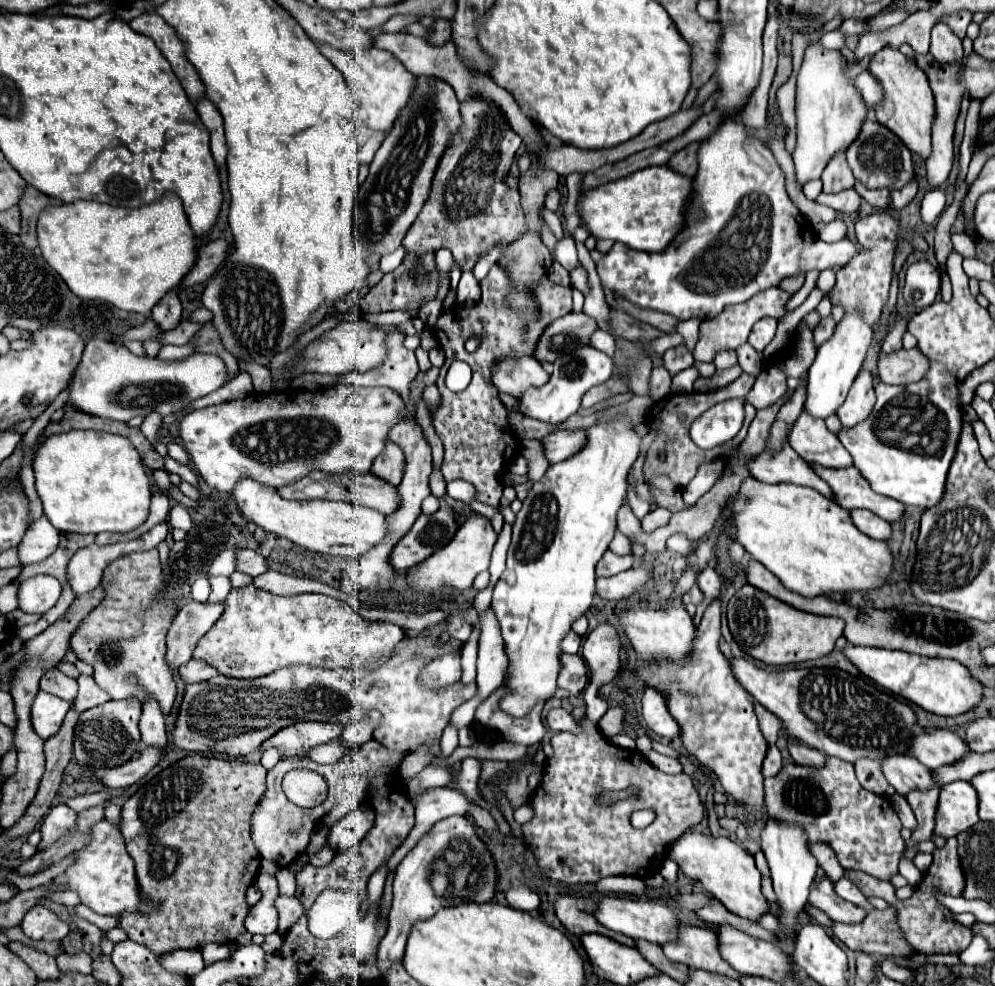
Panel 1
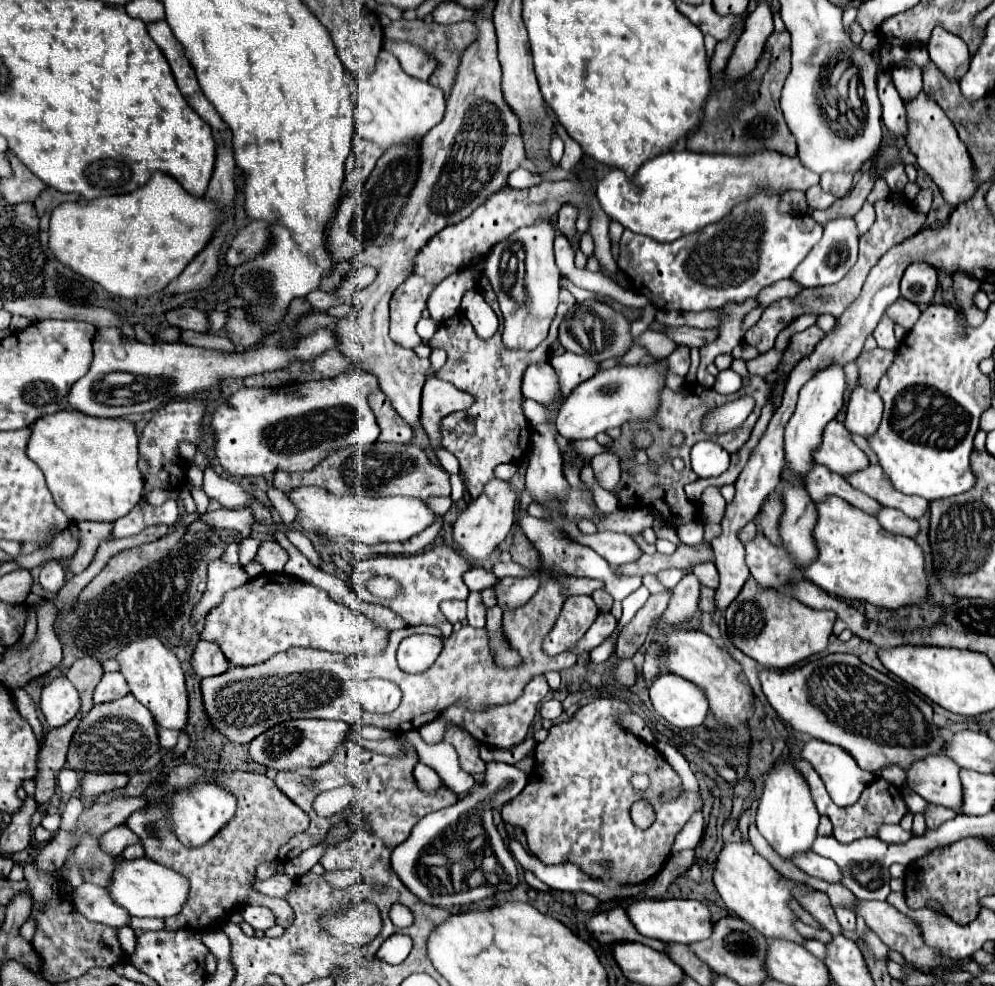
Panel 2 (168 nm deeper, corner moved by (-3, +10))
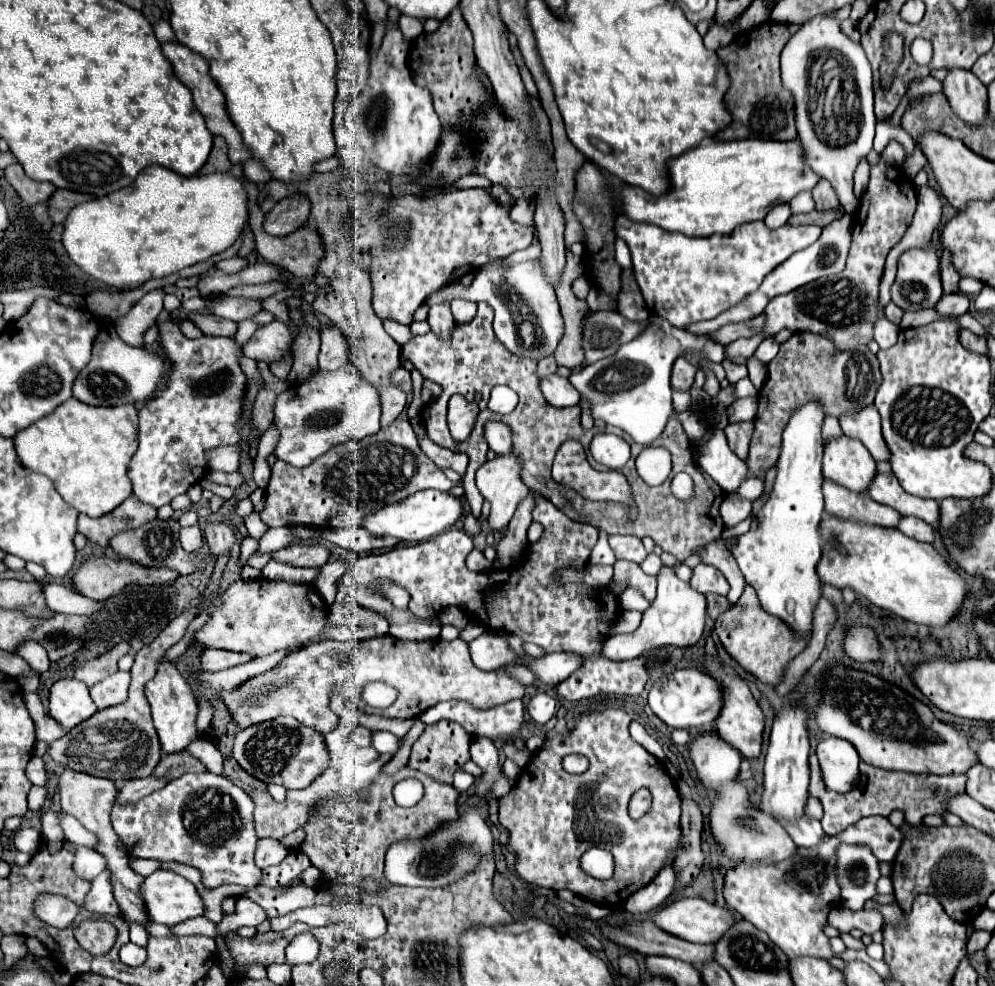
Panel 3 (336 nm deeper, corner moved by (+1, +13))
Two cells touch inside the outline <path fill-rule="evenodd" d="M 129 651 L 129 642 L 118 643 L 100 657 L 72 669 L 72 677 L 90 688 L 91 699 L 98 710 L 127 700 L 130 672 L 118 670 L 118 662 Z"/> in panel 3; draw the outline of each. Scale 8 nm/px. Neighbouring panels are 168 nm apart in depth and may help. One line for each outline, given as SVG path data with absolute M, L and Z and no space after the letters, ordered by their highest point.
M122 642L108 650L100 657L91 659L81 666L72 669L72 677L85 683L88 688L93 687L99 680L105 679L118 671L118 662L130 651L129 642Z
M118 670L93 685L90 688L90 696L98 710L106 709L124 703L128 697L129 687L130 672Z

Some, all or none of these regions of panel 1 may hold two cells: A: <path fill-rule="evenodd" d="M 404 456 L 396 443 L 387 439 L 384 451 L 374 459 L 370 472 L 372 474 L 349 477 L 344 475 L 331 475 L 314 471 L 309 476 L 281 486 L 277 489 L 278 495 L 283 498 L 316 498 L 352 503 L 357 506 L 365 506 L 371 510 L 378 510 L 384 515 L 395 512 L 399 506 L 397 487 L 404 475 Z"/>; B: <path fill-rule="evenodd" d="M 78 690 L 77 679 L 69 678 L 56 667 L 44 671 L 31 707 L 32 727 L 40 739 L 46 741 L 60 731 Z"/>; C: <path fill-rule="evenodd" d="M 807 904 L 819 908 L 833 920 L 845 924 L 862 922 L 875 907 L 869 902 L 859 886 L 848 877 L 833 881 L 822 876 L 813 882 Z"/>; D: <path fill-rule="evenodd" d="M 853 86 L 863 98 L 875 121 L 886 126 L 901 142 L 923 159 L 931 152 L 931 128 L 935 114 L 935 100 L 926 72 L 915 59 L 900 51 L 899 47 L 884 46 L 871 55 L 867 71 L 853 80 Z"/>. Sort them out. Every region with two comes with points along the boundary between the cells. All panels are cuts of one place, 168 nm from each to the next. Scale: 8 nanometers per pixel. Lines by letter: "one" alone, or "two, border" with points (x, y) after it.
A: two, border (372, 474), (384, 479), (396, 487)
B: two, border (39, 690), (53, 693), (70, 703)
C: two, border (833, 881), (833, 889), (845, 900), (858, 905), (866, 914)
D: two, border (866, 71), (878, 83), (880, 88), (880, 98), (870, 108)

